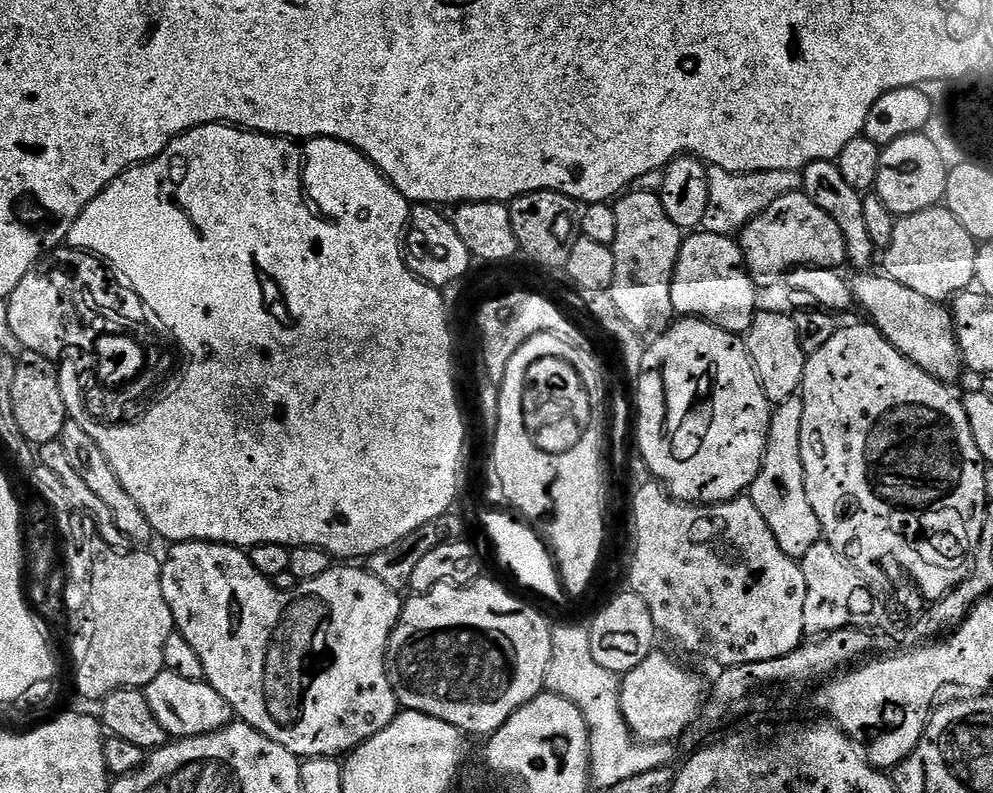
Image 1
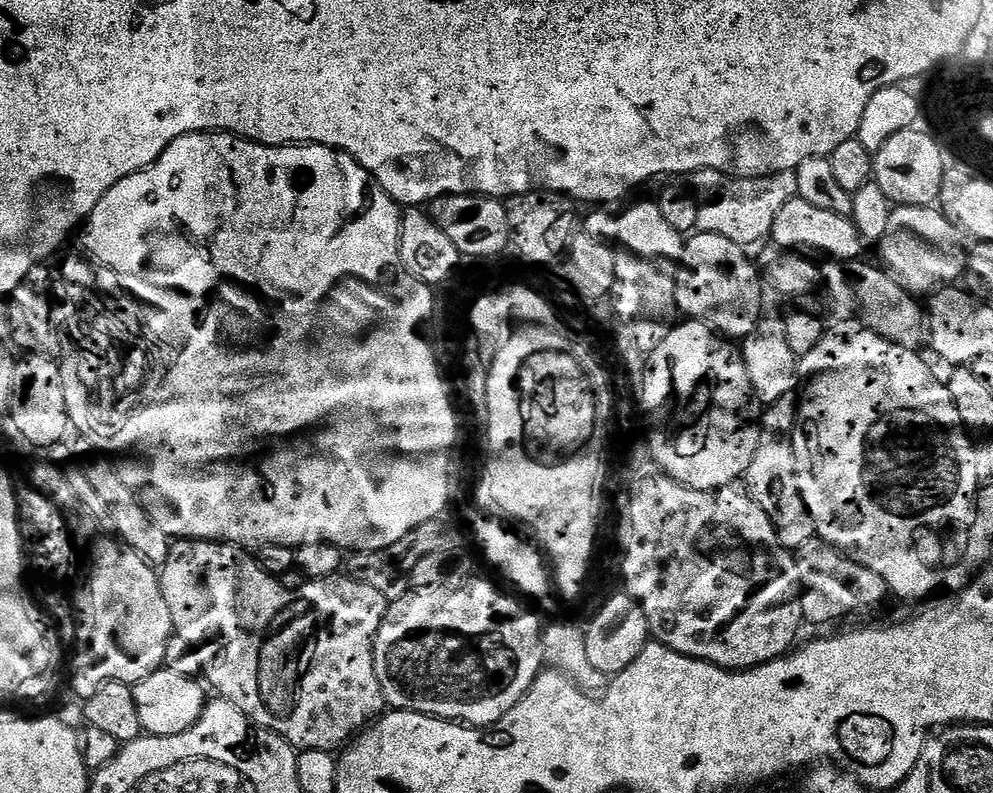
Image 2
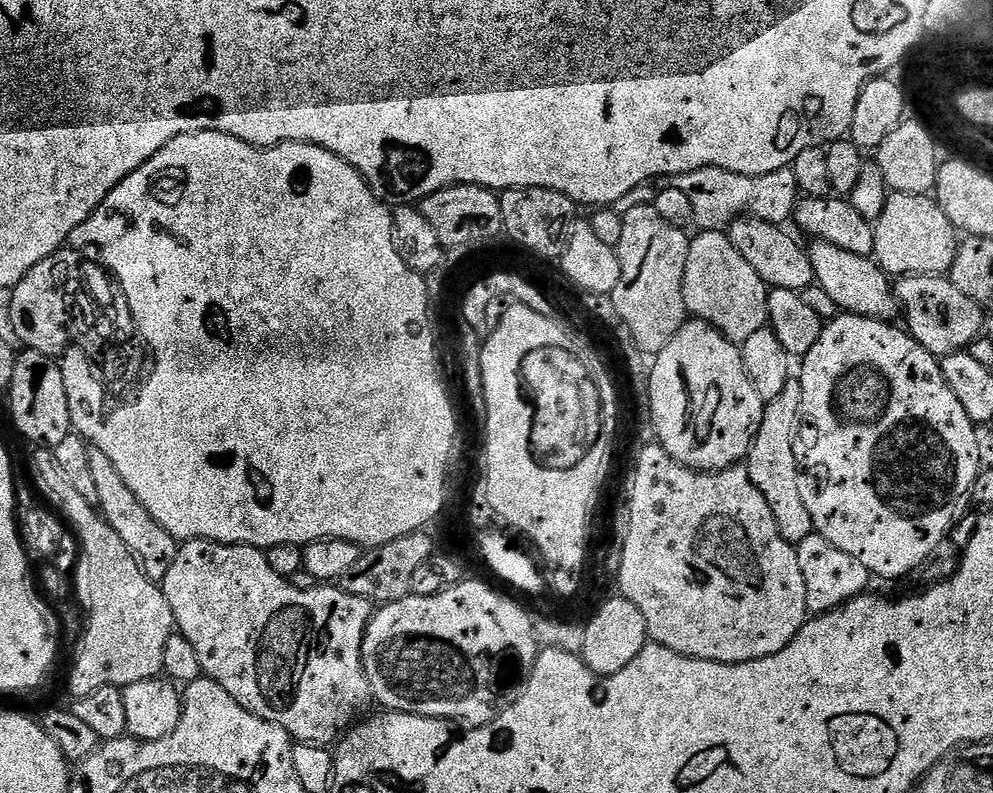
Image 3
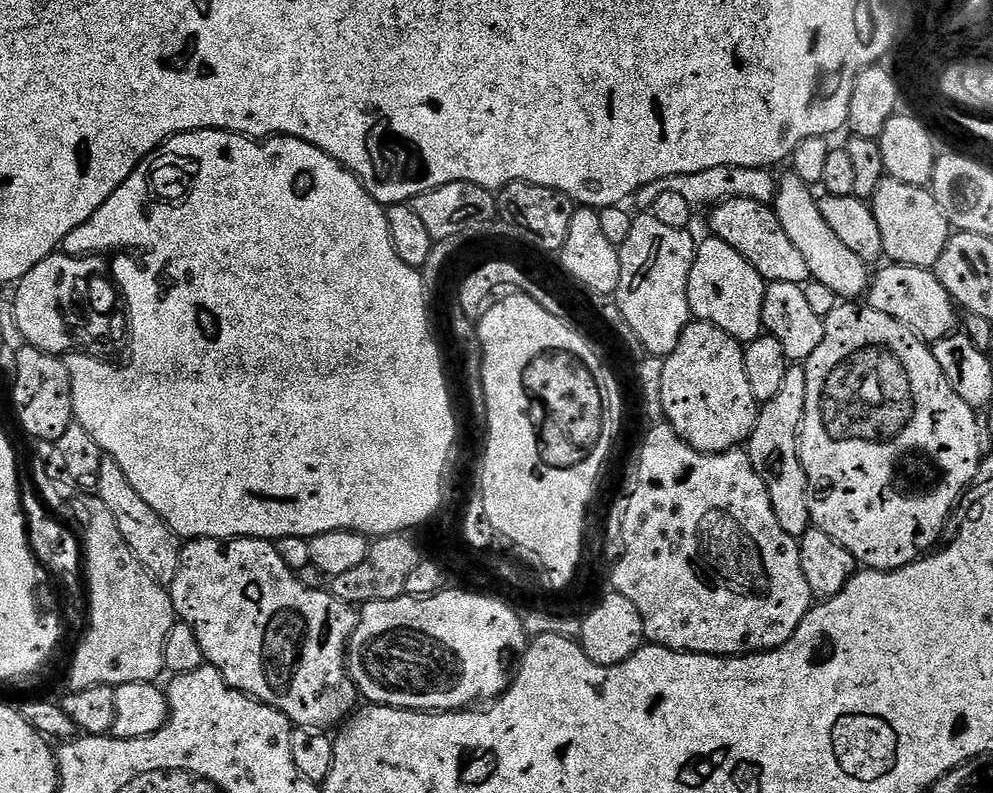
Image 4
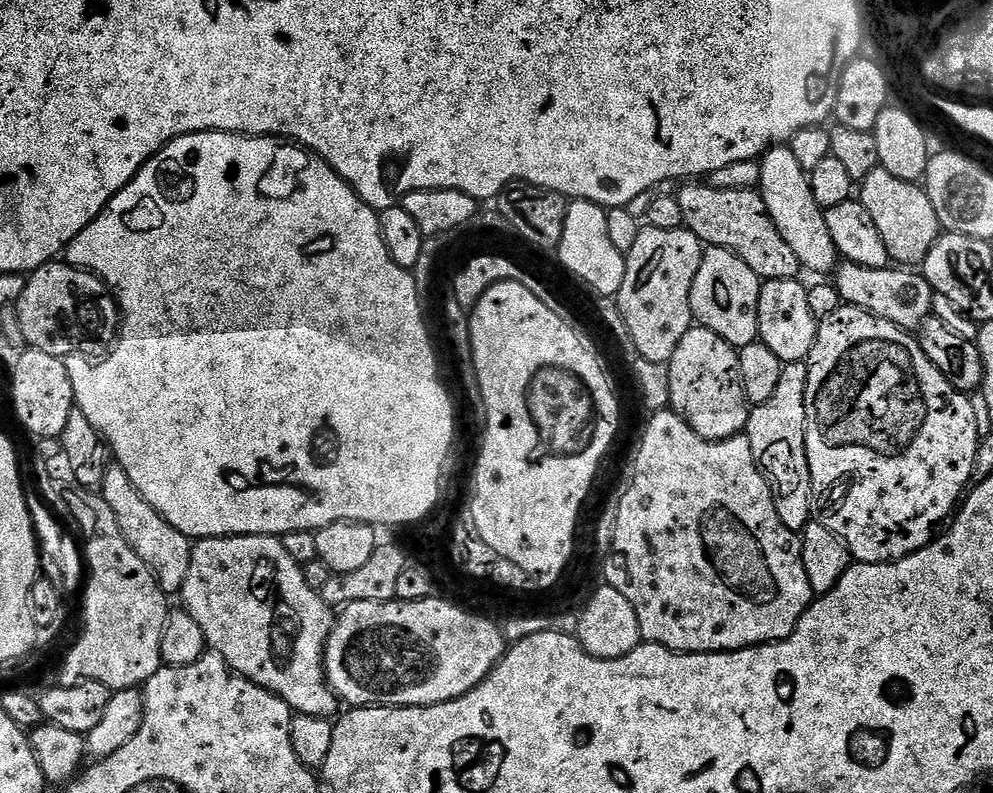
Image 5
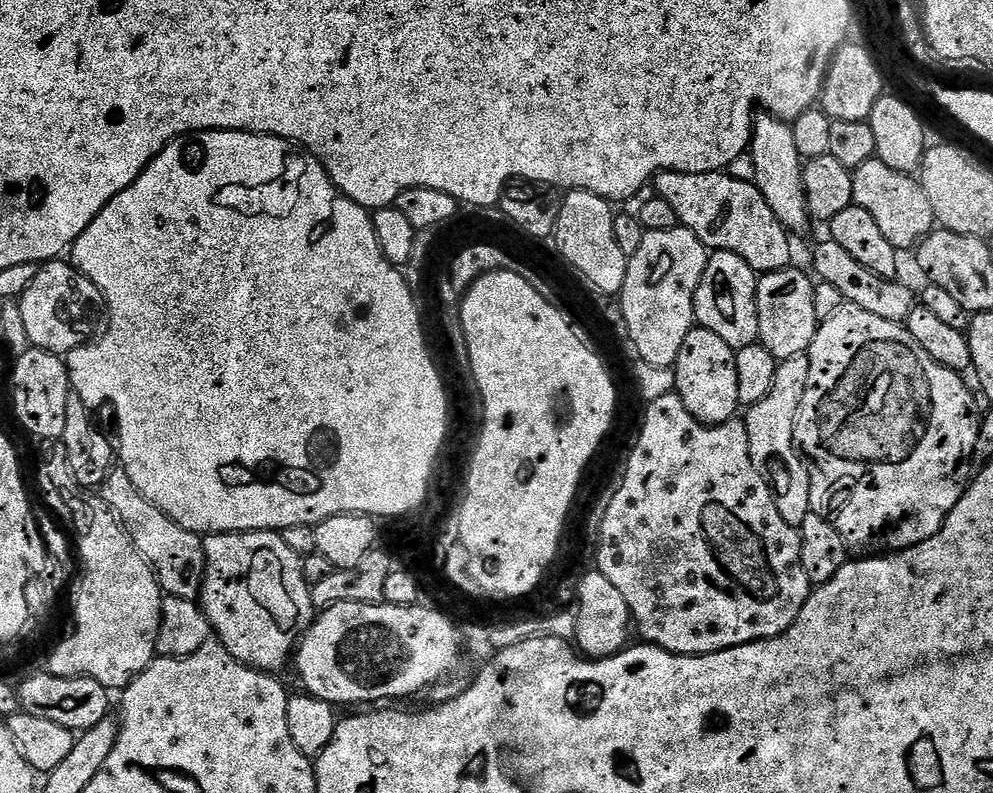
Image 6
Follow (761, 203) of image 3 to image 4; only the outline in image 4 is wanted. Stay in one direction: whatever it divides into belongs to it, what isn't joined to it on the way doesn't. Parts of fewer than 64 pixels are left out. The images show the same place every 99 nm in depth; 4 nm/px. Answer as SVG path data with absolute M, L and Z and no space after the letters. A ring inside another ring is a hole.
M713 166L710 170L702 170L698 174L674 174L670 178L662 178L658 182L650 182L636 191L634 203L640 210L651 209L654 198L661 194L682 194L686 202L690 202L693 210L711 210L717 204L734 198L750 198L750 202L762 202L771 205L776 198L777 177L767 168L743 168L742 166Z

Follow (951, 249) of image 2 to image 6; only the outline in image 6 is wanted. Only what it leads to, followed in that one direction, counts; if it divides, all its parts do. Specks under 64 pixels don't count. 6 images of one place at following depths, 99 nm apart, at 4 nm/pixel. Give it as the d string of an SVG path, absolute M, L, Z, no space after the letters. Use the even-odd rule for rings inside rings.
M875 159L852 172L852 185L854 203L873 216L886 242L890 242L890 246L897 250L915 249L920 241L937 227L936 214L930 204L930 198L926 198L926 190L915 175L899 172L886 166L886 162Z

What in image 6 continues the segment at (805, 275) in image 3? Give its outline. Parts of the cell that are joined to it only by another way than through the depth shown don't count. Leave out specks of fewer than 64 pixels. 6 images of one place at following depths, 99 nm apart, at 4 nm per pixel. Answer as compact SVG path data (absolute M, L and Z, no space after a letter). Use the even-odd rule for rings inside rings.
M724 170L702 174L658 172L654 192L670 202L680 224L689 228L705 248L738 254L757 274L777 272L793 263L790 233L778 222L774 210L770 210L770 202L762 198L755 183L742 182Z

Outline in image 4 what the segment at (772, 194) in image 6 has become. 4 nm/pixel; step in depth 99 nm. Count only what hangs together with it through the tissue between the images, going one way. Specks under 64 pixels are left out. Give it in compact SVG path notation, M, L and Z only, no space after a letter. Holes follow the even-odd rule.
M794 174L780 176L776 186L776 198L774 201L774 211L778 222L782 222L782 230L790 242L794 242L798 254L802 254L808 267L808 275L811 279L822 282L822 286L827 286L834 290L834 294L844 302L852 302L857 298L863 297L868 291L870 283L870 268L854 250L849 250L826 226L822 218L822 212L817 197L812 197L813 189L802 178ZM869 268L869 272L868 272Z

